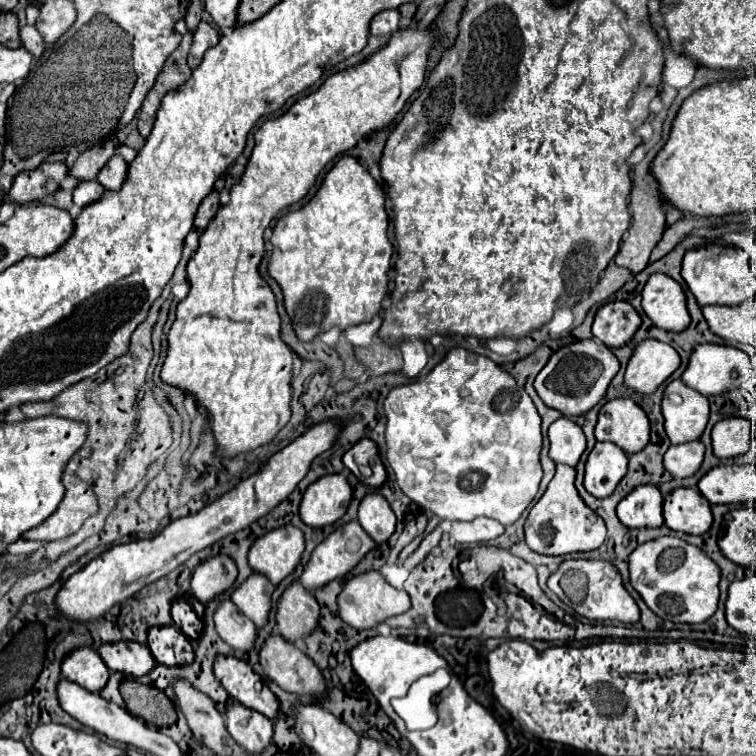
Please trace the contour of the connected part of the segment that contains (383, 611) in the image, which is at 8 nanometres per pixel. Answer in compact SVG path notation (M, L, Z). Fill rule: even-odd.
M375 570L365 572L365 574L357 574L351 580L347 580L347 584L343 586L343 590L337 598L337 604L339 604L341 620L355 630L375 628L377 624L385 622L387 618L399 616L411 608L409 594L405 590L397 590L391 584L387 584L387 580Z

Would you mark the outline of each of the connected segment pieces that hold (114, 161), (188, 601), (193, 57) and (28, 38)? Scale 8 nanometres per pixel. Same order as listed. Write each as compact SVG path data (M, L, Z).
M115 154L97 174L97 182L101 182L107 190L119 190L125 178L127 178L127 162L119 154Z
M181 596L179 600L173 602L171 608L175 626L181 632L185 632L185 636L189 636L191 640L197 640L197 636L201 636L203 614L205 614L205 606L197 602L193 596Z
M199 22L193 34L193 46L189 52L189 68L197 68L203 60L203 54L219 42L219 32L209 22Z
M23 26L23 28L21 28L21 40L23 40L23 46L25 46L35 58L41 58L41 54L45 52L45 40L43 40L43 36L37 32L35 26Z

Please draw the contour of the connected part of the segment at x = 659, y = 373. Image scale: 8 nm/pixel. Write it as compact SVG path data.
M643 340L625 370L625 386L639 394L653 394L681 364L671 344L659 340Z

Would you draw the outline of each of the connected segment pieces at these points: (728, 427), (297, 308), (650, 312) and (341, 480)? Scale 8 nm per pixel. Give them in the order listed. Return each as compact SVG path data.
M725 418L711 430L713 454L717 458L743 456L751 448L751 424L745 418Z
M343 156L323 178L315 196L299 210L277 220L271 244L273 252L267 272L281 286L283 304L291 318L293 330L301 342L311 342L317 334L337 326L341 330L369 322L381 312L381 302L389 294L387 270L391 268L393 244L387 236L389 218L385 212L385 198L379 184L359 164L357 158Z
M665 274L649 276L641 306L651 322L667 332L683 332L691 324L683 288Z
M329 474L313 482L301 500L299 516L311 528L323 528L337 522L349 506L351 486L343 474Z

